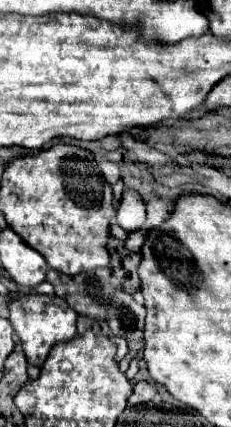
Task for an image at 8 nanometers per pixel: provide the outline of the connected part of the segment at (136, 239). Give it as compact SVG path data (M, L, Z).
M143 229L143 233L141 233L141 231L129 233L129 237L125 239L125 247L127 247L129 251L133 251L133 253L139 253L139 249L141 249L141 245L143 245L143 237L145 237L145 229Z

